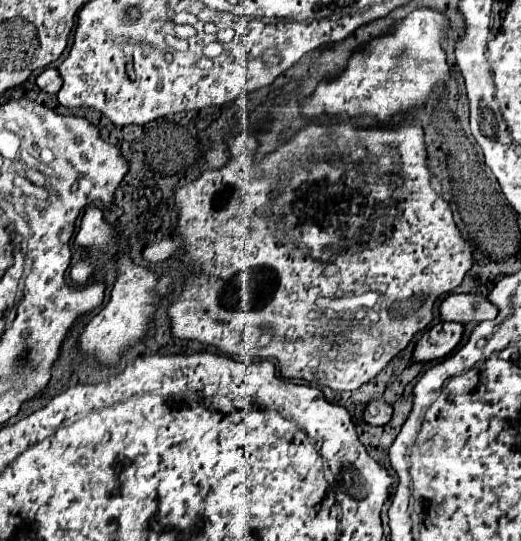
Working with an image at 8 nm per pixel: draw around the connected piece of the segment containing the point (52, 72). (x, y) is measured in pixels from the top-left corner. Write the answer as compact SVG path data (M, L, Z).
M45 68L45 70L37 76L37 86L39 86L43 92L57 94L57 92L59 92L59 88L61 88L59 72L57 72L55 68Z

